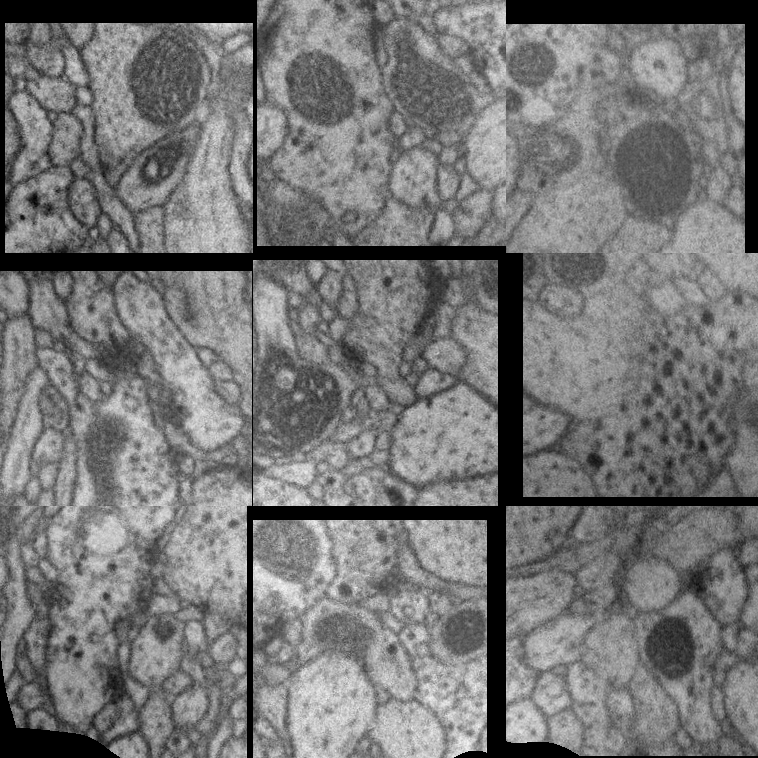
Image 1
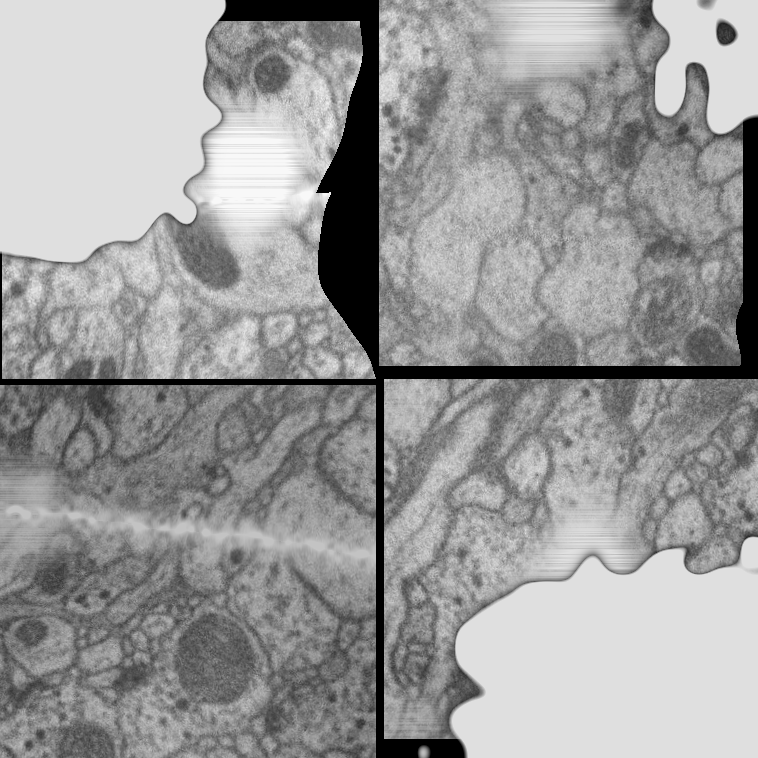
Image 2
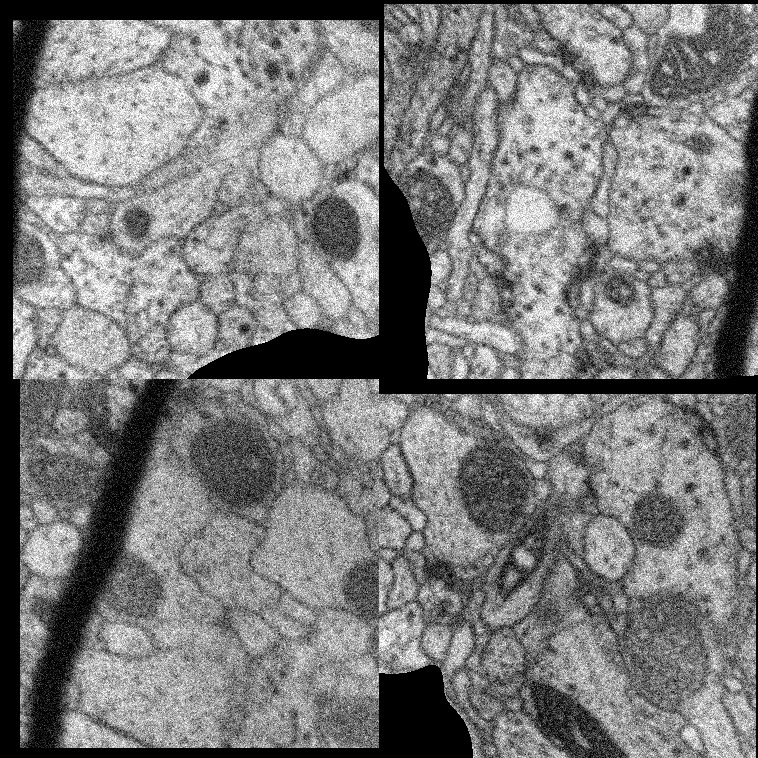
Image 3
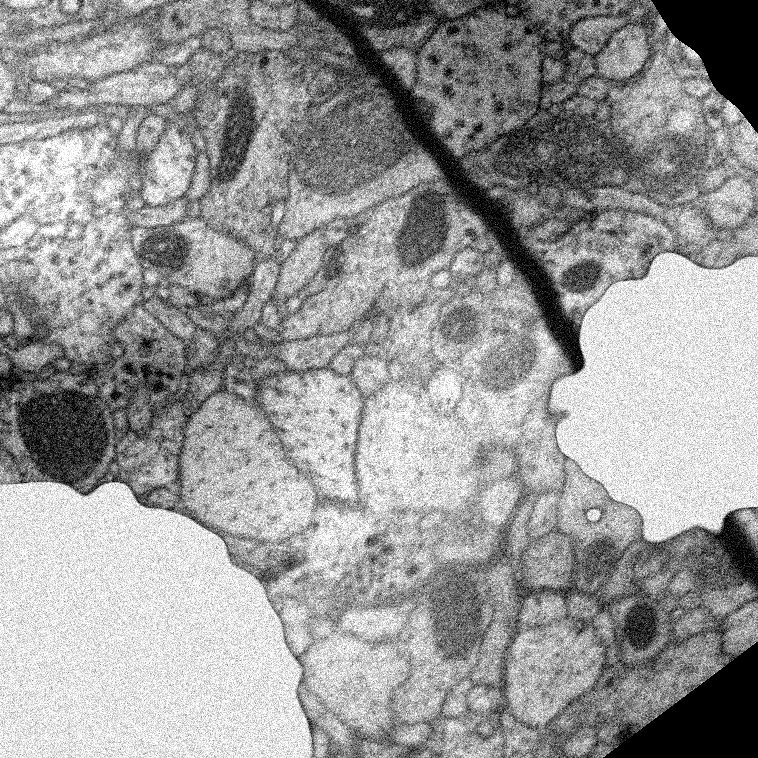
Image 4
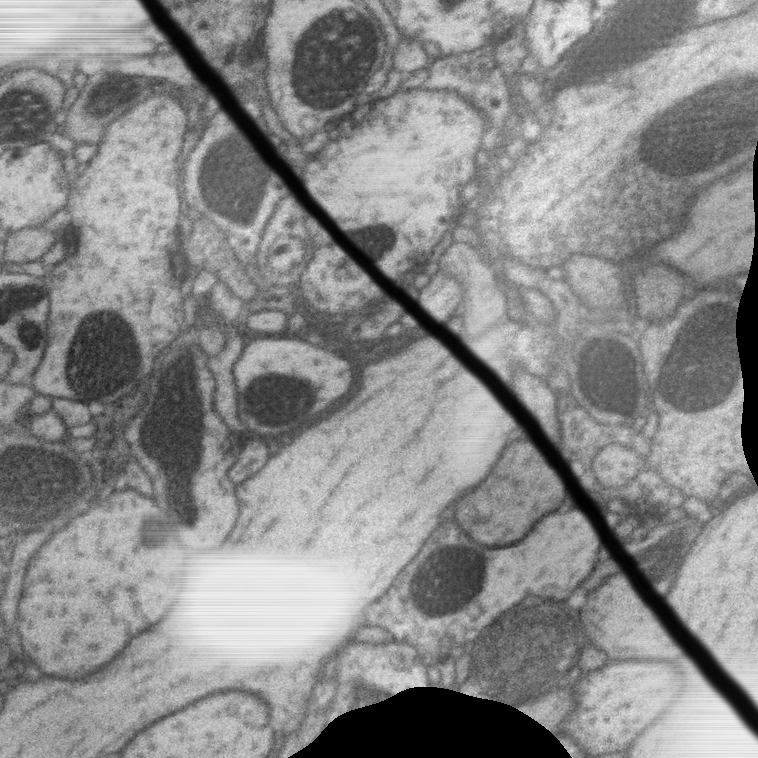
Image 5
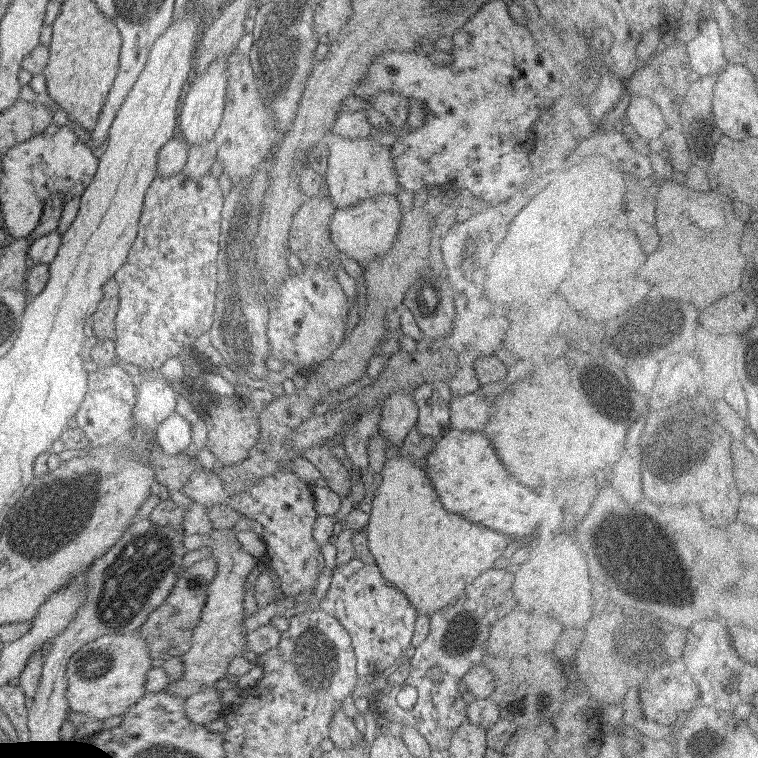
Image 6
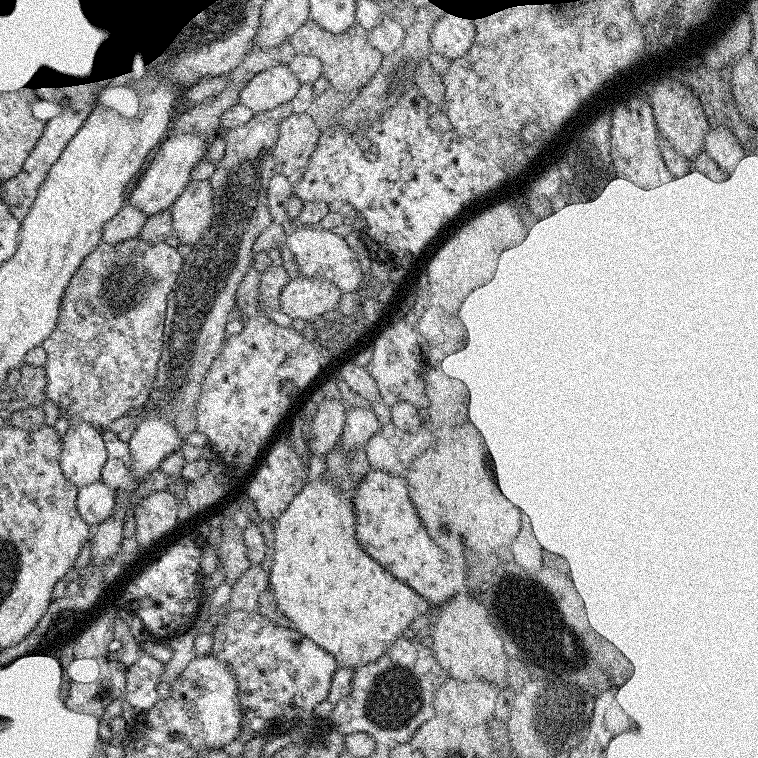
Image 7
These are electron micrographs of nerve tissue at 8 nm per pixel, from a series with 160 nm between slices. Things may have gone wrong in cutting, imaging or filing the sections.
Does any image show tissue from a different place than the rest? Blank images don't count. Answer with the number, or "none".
5

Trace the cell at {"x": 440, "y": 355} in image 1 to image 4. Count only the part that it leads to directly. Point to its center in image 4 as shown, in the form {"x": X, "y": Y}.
{"x": 369, "y": 374}

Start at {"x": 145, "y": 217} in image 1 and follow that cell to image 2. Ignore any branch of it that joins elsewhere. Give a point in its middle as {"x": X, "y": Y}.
{"x": 419, "y": 627}

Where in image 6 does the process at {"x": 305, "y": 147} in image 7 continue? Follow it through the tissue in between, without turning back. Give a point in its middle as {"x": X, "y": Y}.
{"x": 333, "y": 12}

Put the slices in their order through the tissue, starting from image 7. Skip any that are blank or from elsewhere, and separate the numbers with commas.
7, 6, 2, 4, 3, 1

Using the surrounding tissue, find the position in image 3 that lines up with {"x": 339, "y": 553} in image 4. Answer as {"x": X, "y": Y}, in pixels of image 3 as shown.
{"x": 231, "y": 75}

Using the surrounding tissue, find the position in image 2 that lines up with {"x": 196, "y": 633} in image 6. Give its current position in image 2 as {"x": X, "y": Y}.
{"x": 111, "y": 610}

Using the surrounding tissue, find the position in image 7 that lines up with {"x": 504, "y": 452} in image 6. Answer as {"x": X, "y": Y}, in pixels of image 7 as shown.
{"x": 411, "y": 506}

